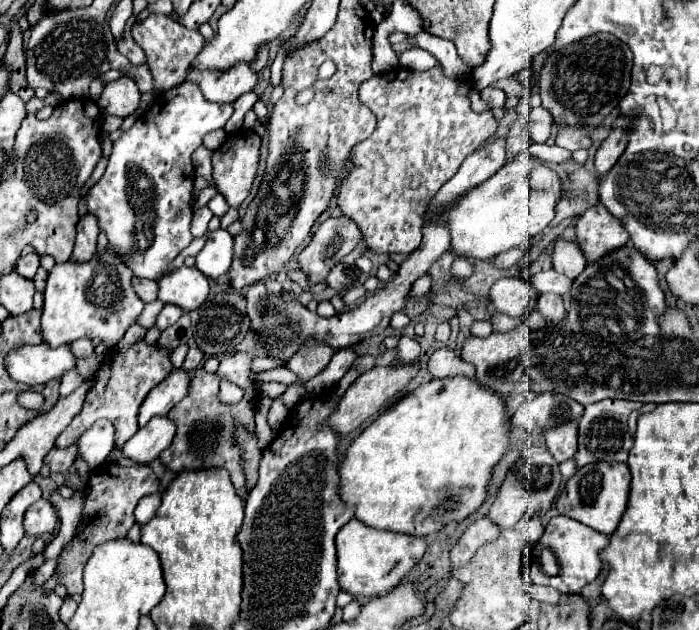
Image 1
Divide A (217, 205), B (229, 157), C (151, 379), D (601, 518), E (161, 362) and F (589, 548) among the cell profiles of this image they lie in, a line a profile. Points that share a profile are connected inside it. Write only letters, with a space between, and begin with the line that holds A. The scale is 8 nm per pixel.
A
B
C E
D
F

